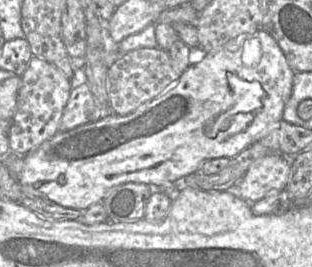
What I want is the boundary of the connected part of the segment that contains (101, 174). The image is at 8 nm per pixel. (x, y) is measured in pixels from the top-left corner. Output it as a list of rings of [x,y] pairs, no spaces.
[[[259,28],[248,34],[239,35],[236,39],[209,52],[198,63],[190,65],[179,79],[164,90],[160,95],[139,106],[127,115],[111,114],[72,130],[59,132],[45,141],[39,148],[23,157],[24,163],[21,171],[16,176],[25,192],[34,195],[43,195],[48,200],[73,209],[86,210],[91,205],[101,202],[107,193],[115,186],[135,182],[147,185],[163,185],[173,183],[177,179],[195,173],[207,160],[215,158],[233,158],[259,139],[267,135],[283,117],[283,111],[292,91],[294,71],[289,66],[287,59],[276,40],[266,30]]]

